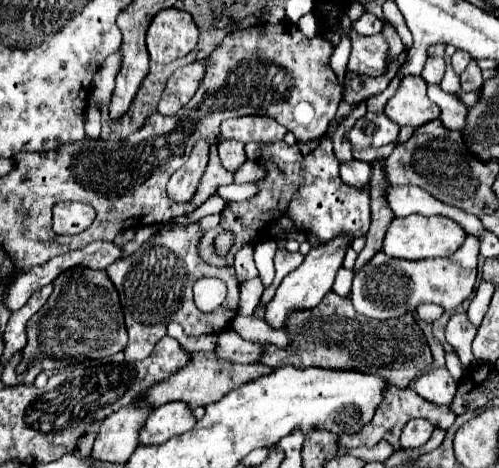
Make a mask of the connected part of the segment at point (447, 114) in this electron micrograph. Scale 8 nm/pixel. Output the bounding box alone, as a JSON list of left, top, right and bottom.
[428,84,466,130]

